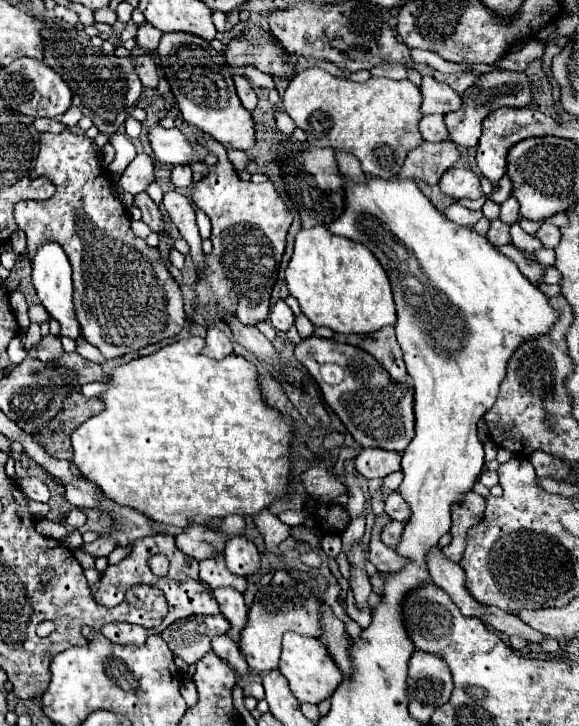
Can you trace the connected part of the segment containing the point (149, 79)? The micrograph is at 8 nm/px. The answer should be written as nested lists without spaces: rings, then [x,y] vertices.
[[[139,45],[131,49],[131,57],[135,57],[133,65],[137,69],[137,75],[143,83],[143,87],[149,87],[149,89],[155,89],[157,83],[159,83],[159,73],[157,73],[157,61],[153,59],[151,53],[145,53],[145,49],[141,49]]]

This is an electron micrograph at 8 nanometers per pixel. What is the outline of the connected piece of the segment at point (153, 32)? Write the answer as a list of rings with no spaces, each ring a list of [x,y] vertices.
[[[149,23],[141,25],[139,31],[137,31],[137,43],[139,43],[141,47],[145,47],[147,51],[155,51],[161,37],[163,37],[163,33],[161,33],[159,29],[155,29],[153,25],[149,25]]]

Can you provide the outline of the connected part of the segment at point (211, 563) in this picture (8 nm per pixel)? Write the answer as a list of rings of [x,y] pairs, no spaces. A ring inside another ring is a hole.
[[[221,555],[213,557],[209,561],[201,561],[199,569],[201,569],[199,571],[201,581],[207,581],[211,589],[217,589],[217,587],[235,587],[239,593],[247,591],[247,581],[243,577],[233,575],[225,567],[225,559]]]

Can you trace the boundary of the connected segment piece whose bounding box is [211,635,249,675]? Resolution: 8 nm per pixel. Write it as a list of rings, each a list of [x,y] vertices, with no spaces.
[[[227,635],[215,637],[215,639],[211,641],[211,649],[213,649],[213,653],[219,655],[225,663],[229,663],[239,675],[247,675],[249,669],[247,669],[245,659],[241,657],[241,651],[239,651],[239,647],[237,647],[233,641],[229,641]]]

